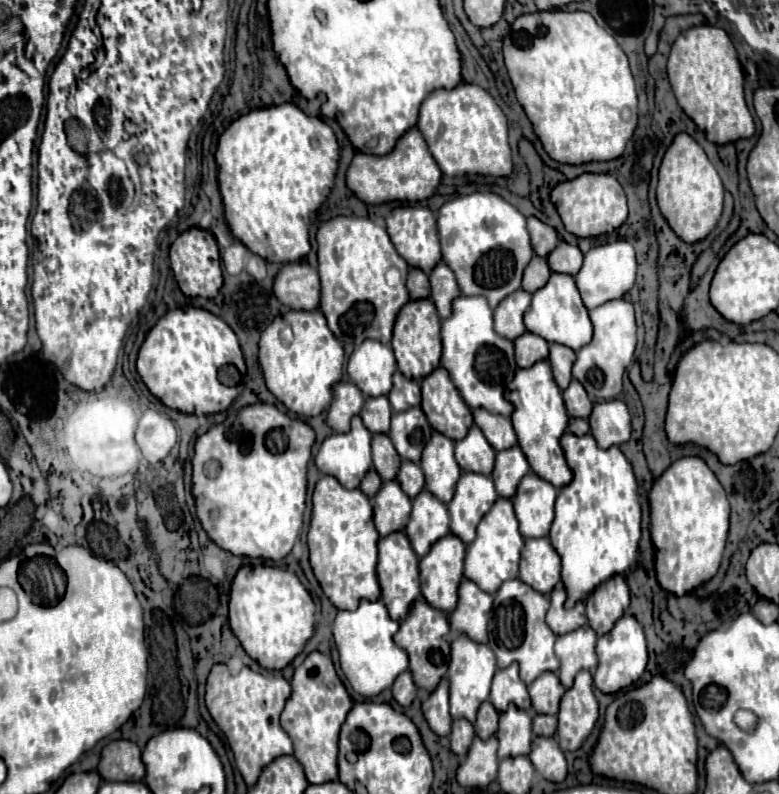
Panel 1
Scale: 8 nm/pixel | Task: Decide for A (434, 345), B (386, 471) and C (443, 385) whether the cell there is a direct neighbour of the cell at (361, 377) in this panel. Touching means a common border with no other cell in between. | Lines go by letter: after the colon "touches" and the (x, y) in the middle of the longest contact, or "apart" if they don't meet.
A: touches (393, 356)
B: apart
C: apart

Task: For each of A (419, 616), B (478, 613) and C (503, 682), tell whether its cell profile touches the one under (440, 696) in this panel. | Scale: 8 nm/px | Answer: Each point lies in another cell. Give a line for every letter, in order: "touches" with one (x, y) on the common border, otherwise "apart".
A: touches (437, 686)
B: apart
C: apart

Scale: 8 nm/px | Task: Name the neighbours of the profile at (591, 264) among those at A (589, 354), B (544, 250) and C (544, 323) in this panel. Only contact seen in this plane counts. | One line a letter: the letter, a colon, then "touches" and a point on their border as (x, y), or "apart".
A: touches (606, 302)
B: apart
C: touches (580, 294)

